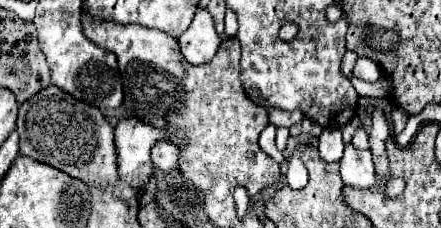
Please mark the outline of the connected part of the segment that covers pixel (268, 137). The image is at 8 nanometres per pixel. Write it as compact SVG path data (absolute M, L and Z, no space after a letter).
M264 130L264 132L260 134L260 148L266 150L278 164L284 162L284 154L282 154L282 152L276 148L276 144L274 144L274 132L272 132L272 130Z

